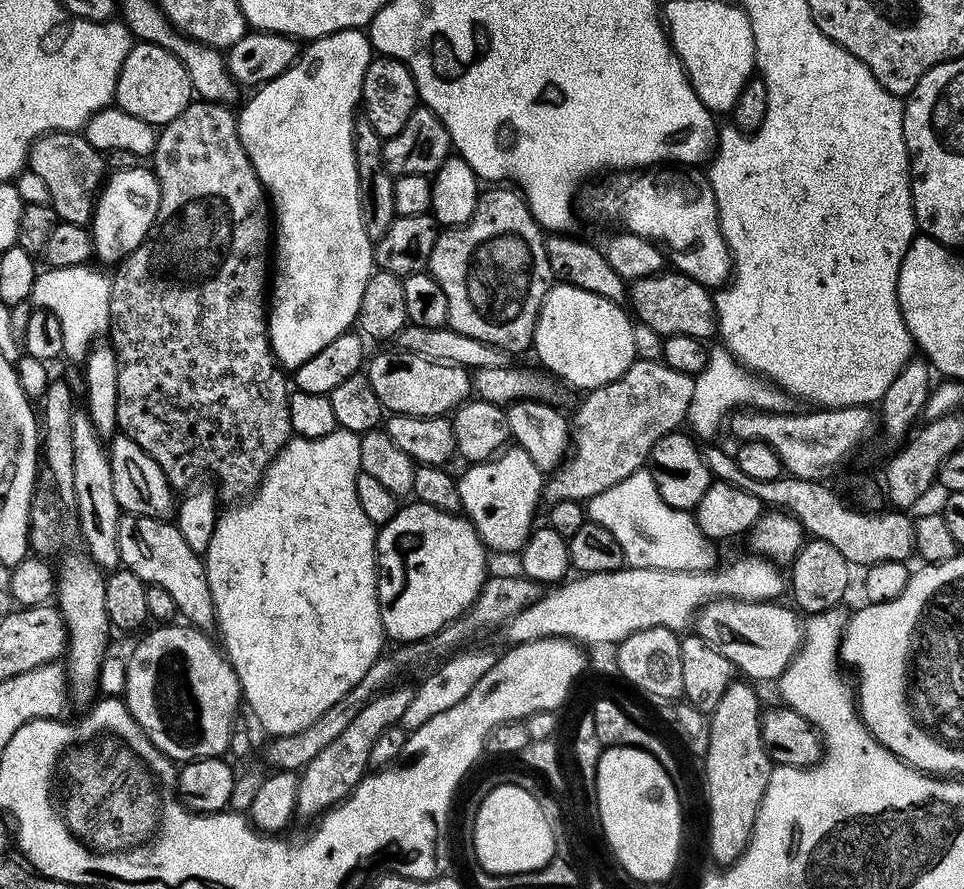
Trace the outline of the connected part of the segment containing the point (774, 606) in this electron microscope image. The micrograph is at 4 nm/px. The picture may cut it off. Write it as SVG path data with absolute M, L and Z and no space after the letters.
M709 600L694 617L694 632L714 646L718 654L726 654L733 669L744 675L741 677L752 682L776 682L795 658L802 639L801 617L791 607L788 608L783 608L780 602L767 600Z

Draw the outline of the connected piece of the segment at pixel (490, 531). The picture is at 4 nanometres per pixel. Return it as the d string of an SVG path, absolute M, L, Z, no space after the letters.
M518 446L509 447L499 456L480 464L468 464L465 469L458 476L463 515L475 526L485 549L493 553L519 553L527 542L528 535L532 533L536 507L542 504L545 473L534 466L534 462L530 462L530 454L526 454Z

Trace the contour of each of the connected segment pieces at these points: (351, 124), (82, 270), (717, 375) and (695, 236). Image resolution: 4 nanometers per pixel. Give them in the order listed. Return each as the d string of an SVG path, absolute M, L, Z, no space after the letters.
M347 28L341 32L332 32L328 36L319 36L317 40L307 41L300 55L296 57L296 61L286 71L278 74L278 78L274 78L268 84L259 85L253 91L256 93L249 98L248 105L244 109L239 109L236 118L240 141L258 174L260 185L263 186L267 199L270 201L271 211L274 213L274 279L270 284L268 337L277 364L288 370L300 368L302 362L314 358L314 354L318 354L322 346L334 342L334 338L338 338L356 324L358 306L362 302L362 290L366 290L366 282L374 271L374 244L366 234L360 213L360 183L354 150L358 109L362 104L360 99L362 82L366 78L368 63L372 59L374 59L372 41L358 28Z
M93 265L51 268L39 271L29 299L37 309L54 313L62 325L63 355L77 362L87 357L95 338L110 320L110 282L107 276L94 270Z
M723 346L713 347L708 353L708 361L694 382L694 398L690 398L690 410L687 423L692 424L691 431L701 441L711 441L712 435L727 421L733 410L759 410L761 412L786 412L790 408L787 392L775 384L749 372L744 365L733 358L731 352Z
M656 166L651 170L640 170L635 174L620 174L615 177L613 184L608 184L605 188L600 188L596 192L596 197L592 200L592 208L600 216L605 216L606 219L612 220L617 216L621 220L623 227L629 232L644 236L647 240L651 240L654 244L659 244L667 263L671 265L675 271L686 274L690 278L694 278L694 282L698 282L703 288L709 290L719 290L729 283L732 278L732 255L728 252L726 246L726 238L722 238L722 230L718 222L718 202L714 202L714 190L710 186L707 175L699 167L696 166Z

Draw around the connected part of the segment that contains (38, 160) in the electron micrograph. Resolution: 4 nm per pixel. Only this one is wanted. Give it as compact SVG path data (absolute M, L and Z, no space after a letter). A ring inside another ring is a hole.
M49 132L32 144L28 152L29 171L38 174L50 190L49 203L63 223L86 226L95 211L95 196L106 176L103 153L90 146L81 133Z

